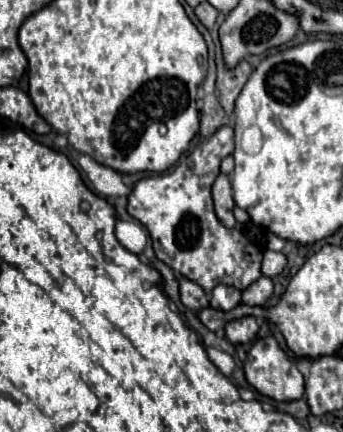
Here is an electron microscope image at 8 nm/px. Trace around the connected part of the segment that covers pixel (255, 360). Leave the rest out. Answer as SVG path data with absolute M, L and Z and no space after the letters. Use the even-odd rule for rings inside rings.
M273 335L253 341L251 349L247 351L247 359L243 361L243 371L245 371L247 383L253 385L261 395L271 397L273 401L279 401L279 403L281 401L297 401L305 393L303 375L299 373L295 361L289 359L289 355L279 347L279 343Z

